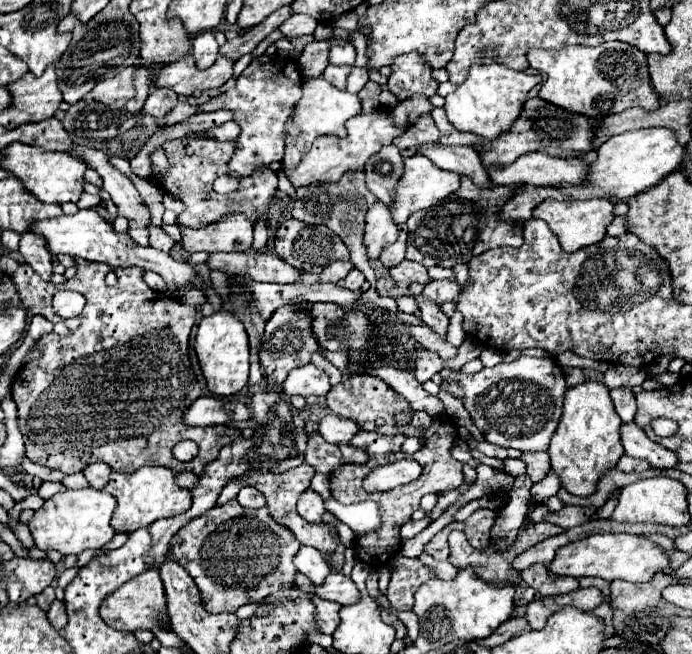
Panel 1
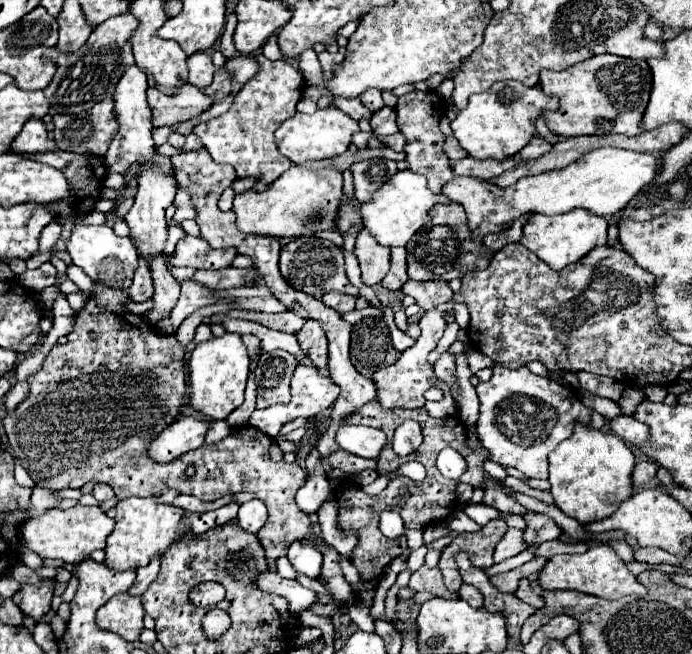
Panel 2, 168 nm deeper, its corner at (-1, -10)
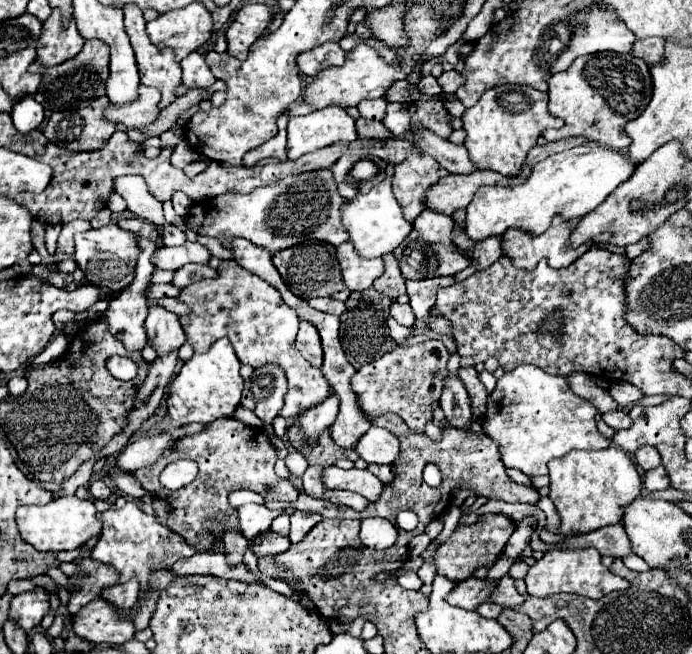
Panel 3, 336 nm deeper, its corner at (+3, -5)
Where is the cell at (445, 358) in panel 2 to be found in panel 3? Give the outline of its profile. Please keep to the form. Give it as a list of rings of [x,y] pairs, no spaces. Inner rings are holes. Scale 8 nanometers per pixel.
[[[448,373],[444,381],[444,391],[440,397],[440,407],[446,415],[446,421],[458,429],[468,429],[468,423],[472,419],[470,411],[470,399],[466,393],[466,387],[462,379]]]

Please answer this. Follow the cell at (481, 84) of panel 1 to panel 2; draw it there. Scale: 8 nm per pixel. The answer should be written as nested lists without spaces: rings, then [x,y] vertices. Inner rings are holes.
[[[516,80],[496,82],[488,92],[470,96],[468,106],[456,114],[456,120],[452,122],[452,130],[460,146],[468,152],[468,156],[476,160],[486,160],[486,158],[506,160],[518,154],[536,136],[536,118],[544,110],[554,112],[554,108],[558,108],[558,100],[546,96],[538,86],[528,88]],[[508,88],[512,90],[510,104],[502,100],[502,92]]]

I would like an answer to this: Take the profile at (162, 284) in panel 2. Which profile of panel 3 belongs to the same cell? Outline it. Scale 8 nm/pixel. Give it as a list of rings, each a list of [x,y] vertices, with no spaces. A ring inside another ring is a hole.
[[[152,299],[152,305],[148,307],[146,333],[152,339],[158,355],[178,349],[186,341],[186,335],[180,327],[178,315],[166,311],[158,299]]]

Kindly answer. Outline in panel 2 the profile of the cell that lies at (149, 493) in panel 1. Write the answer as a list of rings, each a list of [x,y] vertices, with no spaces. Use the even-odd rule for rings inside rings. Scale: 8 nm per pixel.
[[[154,496],[120,500],[118,506],[108,510],[106,514],[116,520],[116,526],[108,536],[108,544],[104,548],[104,564],[114,570],[136,570],[148,564],[154,556],[164,556],[166,548],[170,548],[170,544],[174,544],[174,540],[178,540],[182,532],[188,532],[188,528],[182,524],[184,510],[170,504],[158,504]]]

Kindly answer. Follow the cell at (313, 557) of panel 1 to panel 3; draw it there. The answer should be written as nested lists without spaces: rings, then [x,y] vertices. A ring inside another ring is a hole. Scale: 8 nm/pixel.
[[[296,511],[292,517],[290,517],[290,543],[294,545],[294,543],[300,543],[306,535],[308,535],[308,531],[316,525],[316,523],[320,523],[320,515],[316,515],[316,513],[302,513],[302,511]]]

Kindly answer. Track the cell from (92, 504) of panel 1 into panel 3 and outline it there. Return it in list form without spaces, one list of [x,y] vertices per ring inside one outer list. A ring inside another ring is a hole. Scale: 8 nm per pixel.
[[[76,495],[52,499],[48,505],[24,505],[16,511],[16,521],[20,535],[26,543],[34,545],[38,551],[72,551],[82,547],[88,539],[100,537],[102,521],[96,515],[96,507],[92,501],[78,499]]]

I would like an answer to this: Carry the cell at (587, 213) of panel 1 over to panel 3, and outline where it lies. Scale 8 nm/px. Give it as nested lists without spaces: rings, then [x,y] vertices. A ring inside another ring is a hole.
[[[556,215],[552,225],[542,235],[532,235],[532,233],[522,231],[522,229],[508,229],[502,235],[502,249],[504,249],[504,255],[510,257],[516,267],[534,269],[540,259],[548,259],[548,265],[552,269],[562,269],[562,267],[574,263],[578,257],[582,257],[590,249],[590,241],[586,241],[586,243],[582,243],[578,247],[570,247],[568,245],[570,235],[572,235],[572,223],[566,223],[560,215]]]

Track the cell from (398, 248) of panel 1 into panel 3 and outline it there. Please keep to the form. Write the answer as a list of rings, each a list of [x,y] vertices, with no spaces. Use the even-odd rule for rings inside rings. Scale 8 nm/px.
[[[386,253],[384,257],[384,265],[386,265],[386,271],[382,277],[378,277],[374,281],[374,289],[386,297],[400,297],[402,293],[406,293],[406,287],[404,287],[404,279],[402,279],[402,273],[400,273],[400,267],[398,267],[398,261],[392,253]]]

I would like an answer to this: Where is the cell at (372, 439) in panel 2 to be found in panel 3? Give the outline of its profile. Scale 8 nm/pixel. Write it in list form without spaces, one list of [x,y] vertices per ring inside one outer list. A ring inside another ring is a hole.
[[[370,427],[356,443],[354,451],[366,461],[366,463],[392,463],[400,451],[398,439],[380,427]]]

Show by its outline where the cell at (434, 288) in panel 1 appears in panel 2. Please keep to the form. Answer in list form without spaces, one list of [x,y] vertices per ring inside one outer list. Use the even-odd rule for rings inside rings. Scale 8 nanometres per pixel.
[[[426,310],[426,314],[422,316],[420,320],[420,328],[422,328],[422,334],[420,338],[416,340],[416,344],[408,350],[402,352],[402,356],[392,364],[392,366],[386,366],[386,368],[380,368],[374,376],[372,376],[372,382],[376,386],[376,400],[384,406],[384,408],[422,408],[426,398],[424,398],[424,392],[430,390],[436,382],[436,376],[434,376],[434,368],[432,364],[428,362],[428,354],[436,348],[438,340],[442,338],[444,334],[444,328],[446,328],[446,320],[442,318],[444,314],[438,312],[438,310]]]

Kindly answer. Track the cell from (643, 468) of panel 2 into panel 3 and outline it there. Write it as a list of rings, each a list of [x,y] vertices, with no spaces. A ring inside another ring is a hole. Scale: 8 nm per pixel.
[[[642,447],[634,453],[634,459],[636,463],[644,469],[644,471],[650,471],[650,469],[656,469],[660,467],[660,455],[654,447]]]

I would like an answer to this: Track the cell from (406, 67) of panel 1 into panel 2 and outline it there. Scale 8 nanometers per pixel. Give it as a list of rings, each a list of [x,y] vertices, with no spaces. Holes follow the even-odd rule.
[[[410,92],[410,94],[404,94],[398,100],[398,106],[396,106],[398,128],[406,136],[404,152],[406,152],[408,170],[426,176],[428,178],[428,186],[430,186],[430,190],[434,194],[440,194],[442,184],[446,184],[446,182],[450,182],[454,178],[454,172],[448,166],[448,156],[444,152],[444,140],[446,138],[444,138],[444,134],[438,128],[442,112],[444,112],[444,110],[440,110],[440,102],[442,102],[442,98],[436,92],[434,94]]]

